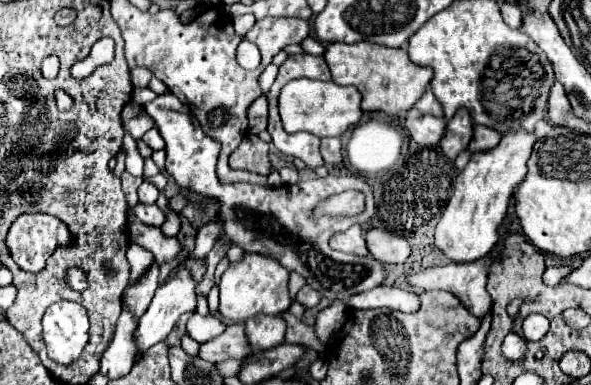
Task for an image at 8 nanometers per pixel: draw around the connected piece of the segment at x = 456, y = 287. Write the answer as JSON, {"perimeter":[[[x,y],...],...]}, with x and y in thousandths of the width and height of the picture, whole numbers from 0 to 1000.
{"perimeter":[[[838,655],[834,660],[824,660],[821,670],[807,675],[807,681],[797,681],[797,686],[753,686],[753,691],[736,691],[736,696],[726,696],[726,701],[716,701],[709,712],[692,712],[689,717],[689,732],[695,743],[706,743],[706,748],[716,748],[716,753],[756,753],[763,764],[770,764],[783,795],[800,810],[807,826],[817,826],[821,810],[831,805],[831,769],[824,758],[824,712],[827,712],[827,691],[831,681],[838,675]]]}

